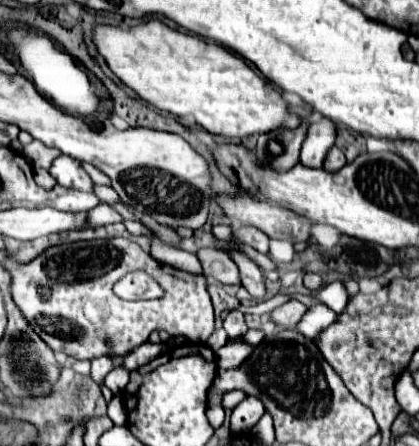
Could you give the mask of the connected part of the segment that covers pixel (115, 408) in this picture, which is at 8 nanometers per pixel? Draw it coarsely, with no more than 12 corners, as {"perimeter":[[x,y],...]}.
{"perimeter":[[123,395],[109,401],[109,417],[115,425],[125,425]]}

